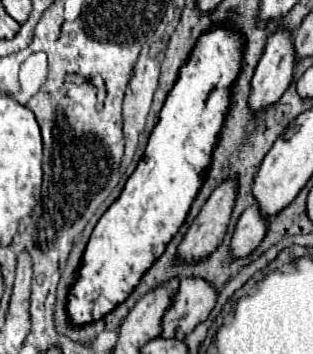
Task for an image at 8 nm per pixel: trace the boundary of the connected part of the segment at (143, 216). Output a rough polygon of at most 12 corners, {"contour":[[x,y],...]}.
{"contour":[[198,37],[94,227],[74,325],[120,305],[206,179],[246,37]]}

